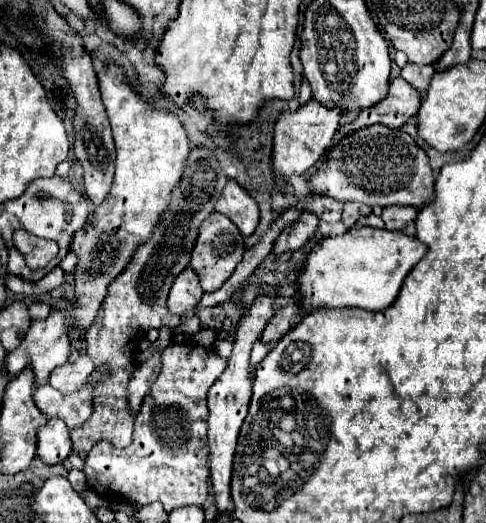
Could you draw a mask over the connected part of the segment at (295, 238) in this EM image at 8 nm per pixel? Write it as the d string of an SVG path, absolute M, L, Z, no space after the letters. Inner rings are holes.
M302 212L300 218L288 226L288 230L284 228L274 244L274 252L276 254L282 254L282 252L288 252L288 250L298 250L302 248L316 232L318 228L318 216L312 214L312 212Z

